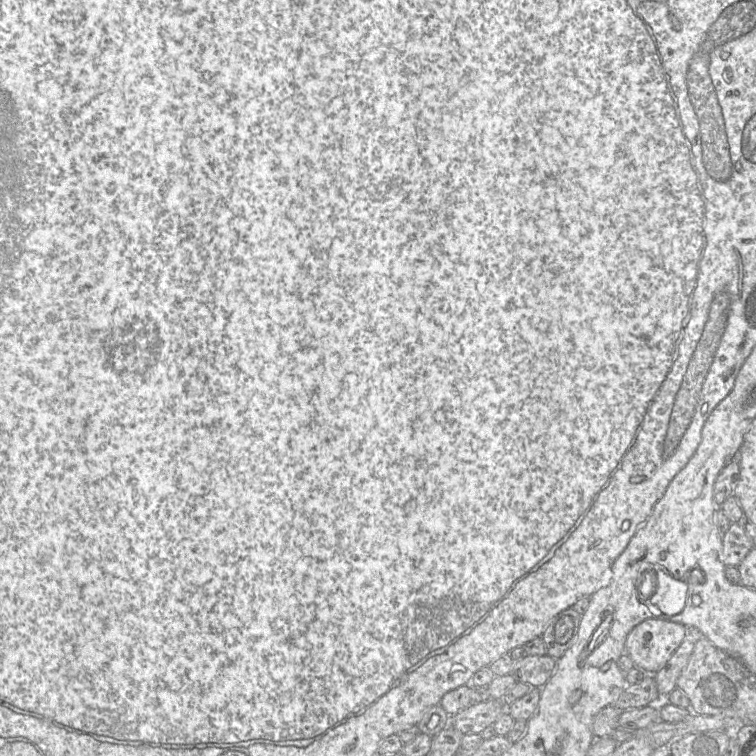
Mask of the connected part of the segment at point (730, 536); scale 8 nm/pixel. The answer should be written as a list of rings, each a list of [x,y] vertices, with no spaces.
[[[744,522],[732,523],[723,535],[723,563],[726,567],[737,567],[753,547]]]

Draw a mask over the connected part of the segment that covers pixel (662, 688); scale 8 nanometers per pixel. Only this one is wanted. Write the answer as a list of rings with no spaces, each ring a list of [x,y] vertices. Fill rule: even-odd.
[[[686,632],[685,639],[672,654],[667,663],[654,674],[658,692],[661,698],[666,698],[676,687],[676,682],[693,652],[695,643],[691,636]]]

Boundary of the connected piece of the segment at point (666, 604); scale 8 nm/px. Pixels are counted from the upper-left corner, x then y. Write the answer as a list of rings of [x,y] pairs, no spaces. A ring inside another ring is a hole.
[[[665,570],[655,571],[655,590],[649,599],[650,603],[659,608],[662,616],[673,616],[679,614],[686,604],[688,582],[674,578]]]

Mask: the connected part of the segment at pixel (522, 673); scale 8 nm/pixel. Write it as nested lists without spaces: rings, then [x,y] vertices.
[[[547,654],[525,656],[515,661],[511,674],[518,682],[527,683],[533,688],[542,688],[554,674],[557,660]]]

